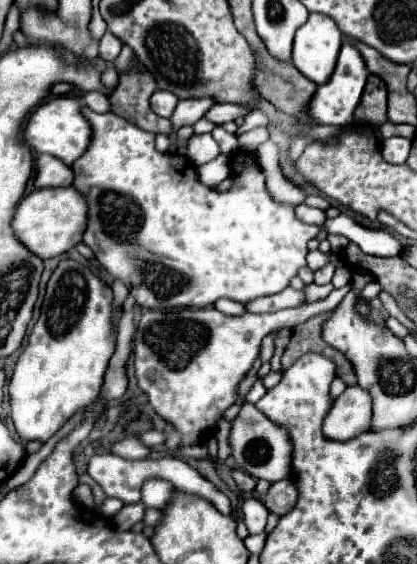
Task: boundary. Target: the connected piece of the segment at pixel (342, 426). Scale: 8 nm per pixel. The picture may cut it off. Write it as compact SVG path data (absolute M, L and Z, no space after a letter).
M351 385L339 395L325 417L323 433L329 439L347 441L371 429L371 395L359 385Z

